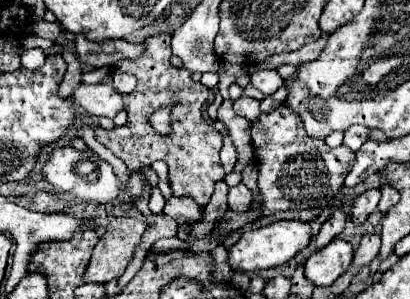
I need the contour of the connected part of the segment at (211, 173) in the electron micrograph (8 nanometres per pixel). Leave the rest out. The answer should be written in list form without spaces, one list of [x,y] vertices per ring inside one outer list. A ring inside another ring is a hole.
[[[158,34],[154,40],[146,40],[146,52],[140,58],[116,64],[116,68],[124,68],[138,78],[136,90],[126,96],[128,124],[114,126],[112,130],[104,130],[102,126],[98,126],[96,138],[118,158],[122,158],[128,168],[140,168],[148,166],[148,162],[164,160],[170,168],[170,188],[174,196],[190,196],[200,206],[206,206],[214,192],[214,184],[226,176],[220,164],[222,136],[200,114],[202,104],[208,100],[208,88],[200,82],[194,82],[188,70],[174,68],[170,64],[170,56],[172,52],[168,34]],[[172,100],[176,100],[170,110],[172,130],[170,134],[158,134],[148,120],[154,110],[168,106]]]

